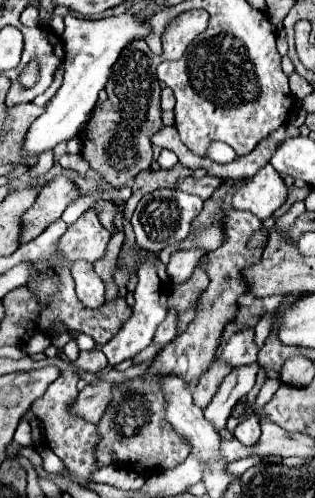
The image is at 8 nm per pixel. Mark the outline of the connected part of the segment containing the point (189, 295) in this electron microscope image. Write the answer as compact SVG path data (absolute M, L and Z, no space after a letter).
M204 255L192 277L180 285L174 285L170 297L168 297L168 307L176 307L180 311L178 317L178 333L186 331L188 323L196 317L196 307L198 307L198 297L204 293L206 285L208 285L208 273L206 273L206 265L208 265L208 257Z

